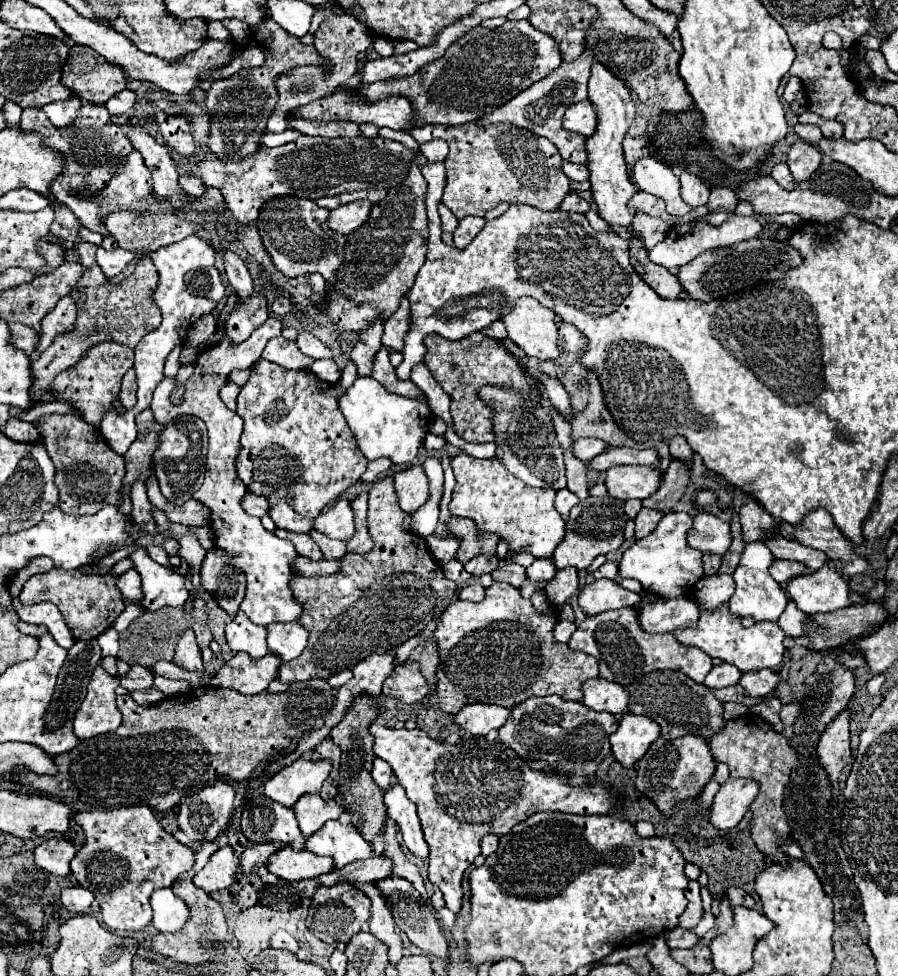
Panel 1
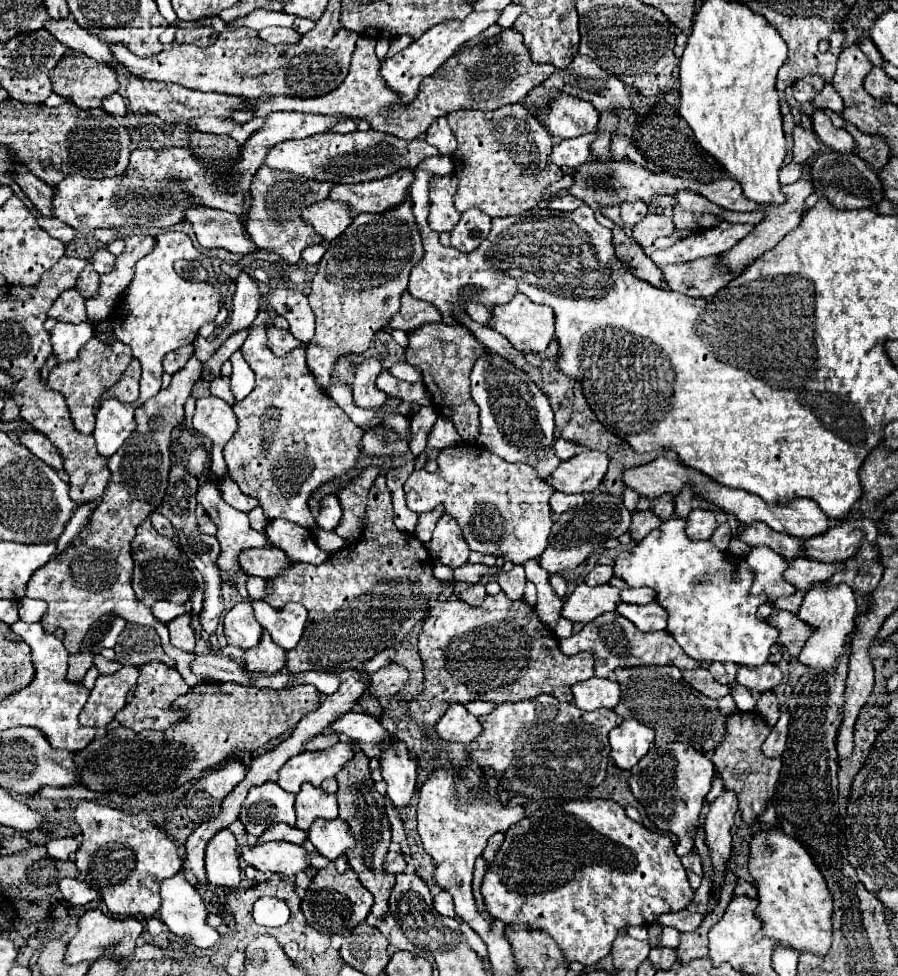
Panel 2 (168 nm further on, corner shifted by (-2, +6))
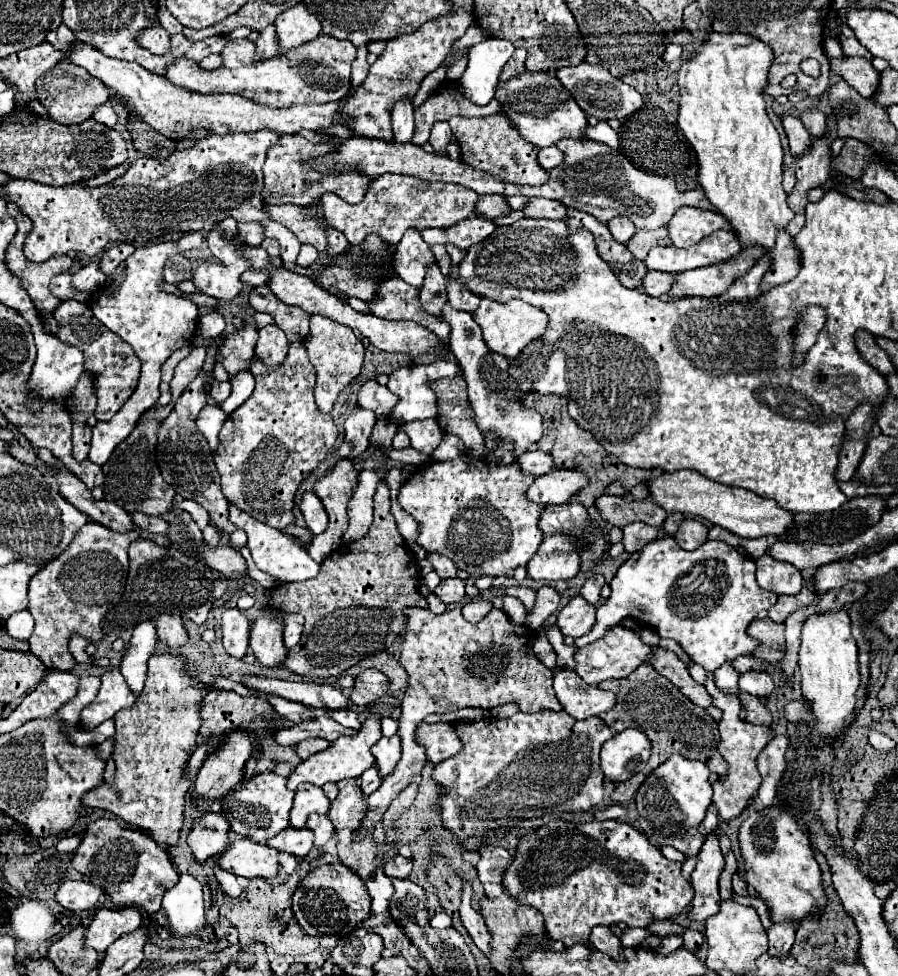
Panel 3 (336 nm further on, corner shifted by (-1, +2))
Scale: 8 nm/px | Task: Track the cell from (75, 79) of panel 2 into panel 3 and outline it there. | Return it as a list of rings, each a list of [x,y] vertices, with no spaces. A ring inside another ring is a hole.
[[[69,60],[59,62],[53,66],[53,70],[49,70],[49,74],[37,78],[37,92],[37,98],[49,112],[47,116],[61,124],[81,124],[83,120],[91,118],[93,110],[99,104],[105,104],[111,96],[109,88],[99,78],[93,78],[89,72],[85,72],[81,66],[71,64]]]

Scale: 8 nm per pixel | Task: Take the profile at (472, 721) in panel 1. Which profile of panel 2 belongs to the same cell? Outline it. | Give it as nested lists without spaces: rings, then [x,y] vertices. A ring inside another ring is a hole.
[[[454,704],[454,706],[448,706],[446,714],[438,720],[436,732],[446,742],[468,744],[482,732],[482,726],[478,718],[466,712],[462,704]]]

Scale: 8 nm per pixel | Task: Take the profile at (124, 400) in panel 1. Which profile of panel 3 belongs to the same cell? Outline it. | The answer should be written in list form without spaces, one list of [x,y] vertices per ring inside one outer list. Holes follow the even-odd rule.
[[[65,300],[57,306],[53,316],[59,324],[57,338],[61,338],[61,340],[77,346],[79,350],[83,350],[85,370],[97,374],[95,394],[97,394],[99,402],[97,402],[95,418],[97,420],[111,420],[117,414],[117,410],[131,398],[131,394],[137,388],[139,370],[141,370],[139,358],[135,356],[135,352],[125,342],[121,342],[121,338],[117,334],[113,334],[107,326],[97,322],[97,318],[93,316],[93,312],[89,310],[87,304],[81,304],[77,300]]]

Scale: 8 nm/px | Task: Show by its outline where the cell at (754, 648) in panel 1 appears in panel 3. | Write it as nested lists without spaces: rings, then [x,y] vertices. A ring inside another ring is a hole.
[[[673,536],[655,538],[623,562],[609,586],[609,600],[597,606],[595,626],[587,636],[575,640],[577,648],[601,638],[605,630],[629,616],[655,628],[661,638],[677,640],[691,660],[707,672],[715,672],[721,664],[739,656],[751,656],[759,640],[751,638],[747,628],[759,610],[777,602],[777,594],[765,590],[763,596],[763,590],[757,586],[753,560],[719,540],[707,540],[697,550],[687,552],[679,548]]]

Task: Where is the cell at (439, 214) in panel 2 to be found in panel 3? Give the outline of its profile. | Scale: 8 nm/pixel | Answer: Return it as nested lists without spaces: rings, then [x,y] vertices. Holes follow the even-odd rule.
[[[381,174],[375,178],[359,204],[347,204],[337,194],[325,194],[321,198],[325,218],[331,226],[341,230],[351,244],[363,242],[369,232],[381,234],[385,242],[397,244],[407,228],[449,228],[473,214],[475,202],[479,194],[459,186],[459,184],[445,184],[445,182],[427,182],[419,176],[405,176],[405,174]]]

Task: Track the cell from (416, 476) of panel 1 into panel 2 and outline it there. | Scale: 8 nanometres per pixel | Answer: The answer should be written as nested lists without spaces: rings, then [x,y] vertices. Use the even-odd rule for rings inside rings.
[[[468,442],[440,450],[436,462],[436,472],[416,470],[404,482],[406,506],[412,512],[420,514],[442,506],[444,514],[452,516],[462,528],[462,536],[470,550],[502,556],[514,564],[538,558],[546,550],[552,528],[548,500],[554,490],[538,478],[534,466],[504,462],[496,454],[482,450],[482,446]]]

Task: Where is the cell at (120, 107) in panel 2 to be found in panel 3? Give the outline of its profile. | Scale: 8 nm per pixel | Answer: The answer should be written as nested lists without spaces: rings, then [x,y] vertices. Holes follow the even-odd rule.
[[[105,102],[105,104],[97,106],[97,110],[95,110],[93,118],[95,118],[97,122],[103,122],[103,124],[105,124],[105,126],[109,126],[109,128],[113,128],[113,126],[117,124],[117,112],[113,110],[111,102]]]

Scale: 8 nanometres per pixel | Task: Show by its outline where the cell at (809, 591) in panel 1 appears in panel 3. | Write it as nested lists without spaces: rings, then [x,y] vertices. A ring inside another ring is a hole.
[[[845,608],[813,614],[805,620],[801,630],[799,670],[803,698],[809,700],[813,706],[819,732],[825,734],[827,738],[841,734],[845,724],[853,720],[855,692],[859,688],[857,644],[855,638],[851,636],[851,622]]]

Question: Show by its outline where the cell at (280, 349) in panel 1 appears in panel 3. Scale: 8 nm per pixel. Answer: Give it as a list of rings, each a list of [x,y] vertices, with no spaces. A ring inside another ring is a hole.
[[[269,324],[259,330],[259,340],[255,346],[257,358],[261,358],[267,366],[279,366],[289,350],[289,340],[283,330],[275,324]]]

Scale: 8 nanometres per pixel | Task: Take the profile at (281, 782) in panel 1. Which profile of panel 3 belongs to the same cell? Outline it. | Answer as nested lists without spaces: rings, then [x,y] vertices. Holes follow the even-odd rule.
[[[371,714],[365,722],[363,722],[365,728],[359,730],[357,736],[341,736],[339,740],[335,740],[327,750],[319,752],[319,754],[313,754],[313,758],[307,758],[303,760],[293,772],[291,776],[287,778],[287,788],[289,790],[297,790],[297,786],[301,782],[311,782],[315,786],[323,786],[327,782],[339,782],[339,780],[345,780],[345,778],[357,778],[361,776],[367,768],[371,768],[375,764],[375,758],[371,754],[371,746],[381,738],[381,724],[379,724],[379,716]]]

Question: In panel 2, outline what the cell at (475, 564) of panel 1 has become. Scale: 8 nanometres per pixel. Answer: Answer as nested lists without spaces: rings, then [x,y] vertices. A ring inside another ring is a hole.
[[[464,564],[460,568],[454,570],[454,582],[468,582],[468,584],[476,584],[480,582],[482,576],[486,576],[490,572],[488,566],[484,564]]]

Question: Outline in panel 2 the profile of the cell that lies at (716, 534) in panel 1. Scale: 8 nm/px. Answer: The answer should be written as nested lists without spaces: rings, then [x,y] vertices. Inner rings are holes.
[[[696,508],[686,518],[686,536],[690,540],[710,540],[712,532],[716,530],[716,514],[710,510]]]

